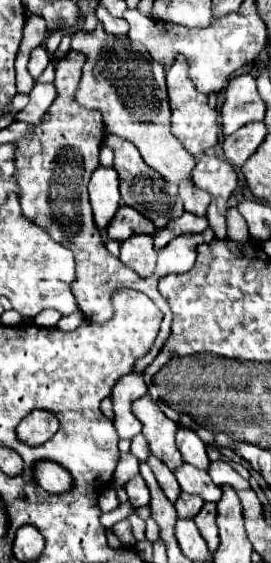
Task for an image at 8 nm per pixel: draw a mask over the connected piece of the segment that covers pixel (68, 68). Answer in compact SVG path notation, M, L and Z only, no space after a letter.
M67 53L63 59L55 65L55 81L57 87L57 99L49 107L49 111L43 117L43 123L37 127L31 127L25 139L17 141L17 179L21 187L21 209L27 219L33 223L45 227L45 223L59 221L59 231L53 231L57 235L57 241L71 249L75 253L75 281L73 281L73 295L77 301L79 311L85 315L91 323L107 323L113 317L113 291L117 287L133 287L135 291L141 291L153 299L153 303L161 309L163 321L161 331L147 355L137 359L135 373L143 373L145 367L155 359L159 349L163 347L165 339L171 331L171 309L167 301L161 297L157 289L155 277L139 277L131 269L123 267L117 257L111 257L101 241L101 231L93 223L93 213L89 205L87 195L87 183L91 173L99 165L99 147L103 143L103 119L99 111L87 109L75 101L75 91L79 87L81 79L81 67L85 63L85 57L81 53Z

